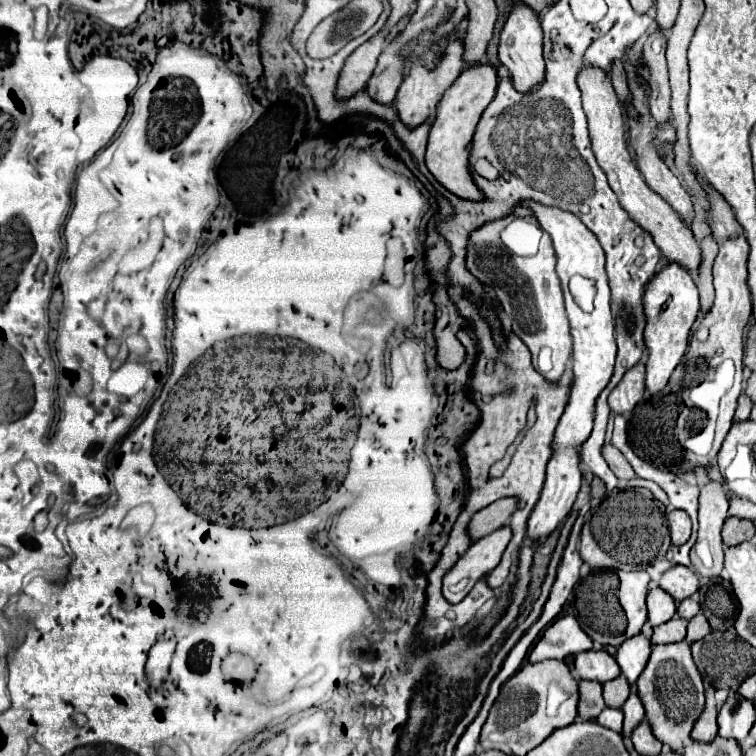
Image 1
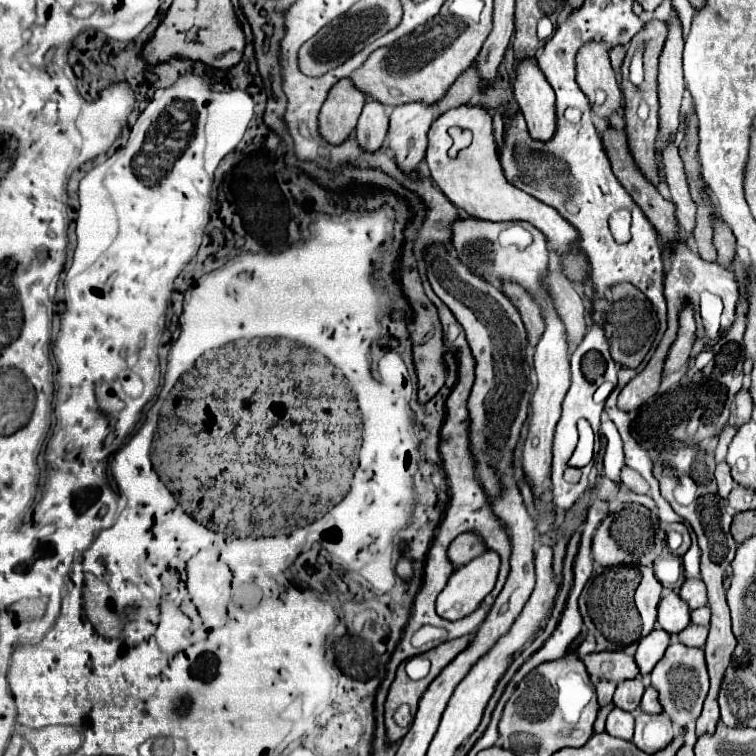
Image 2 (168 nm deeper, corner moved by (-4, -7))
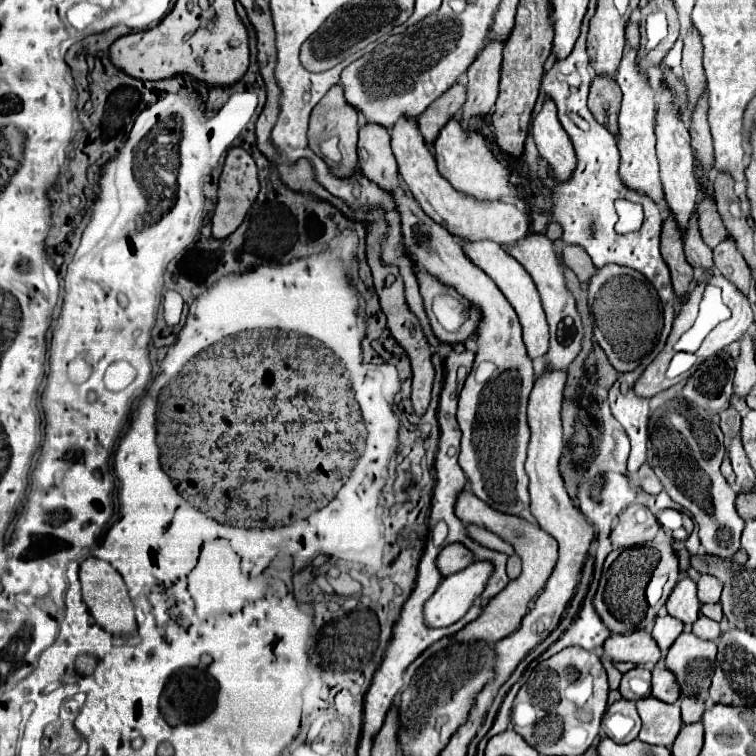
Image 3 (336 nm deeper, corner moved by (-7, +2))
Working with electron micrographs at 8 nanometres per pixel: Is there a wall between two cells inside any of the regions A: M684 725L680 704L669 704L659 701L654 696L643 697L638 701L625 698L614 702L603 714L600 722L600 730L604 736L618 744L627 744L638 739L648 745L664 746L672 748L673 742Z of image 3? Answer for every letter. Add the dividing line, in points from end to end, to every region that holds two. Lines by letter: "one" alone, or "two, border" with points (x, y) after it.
A: two, border (636, 701), (635, 708), (641, 721), (640, 730), (637, 734), (638, 737)

